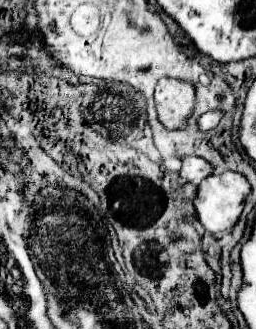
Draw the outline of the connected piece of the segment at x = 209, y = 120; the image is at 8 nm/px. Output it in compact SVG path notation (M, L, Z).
M207 111L197 119L197 129L199 131L209 131L217 125L219 119L221 119L221 111Z

